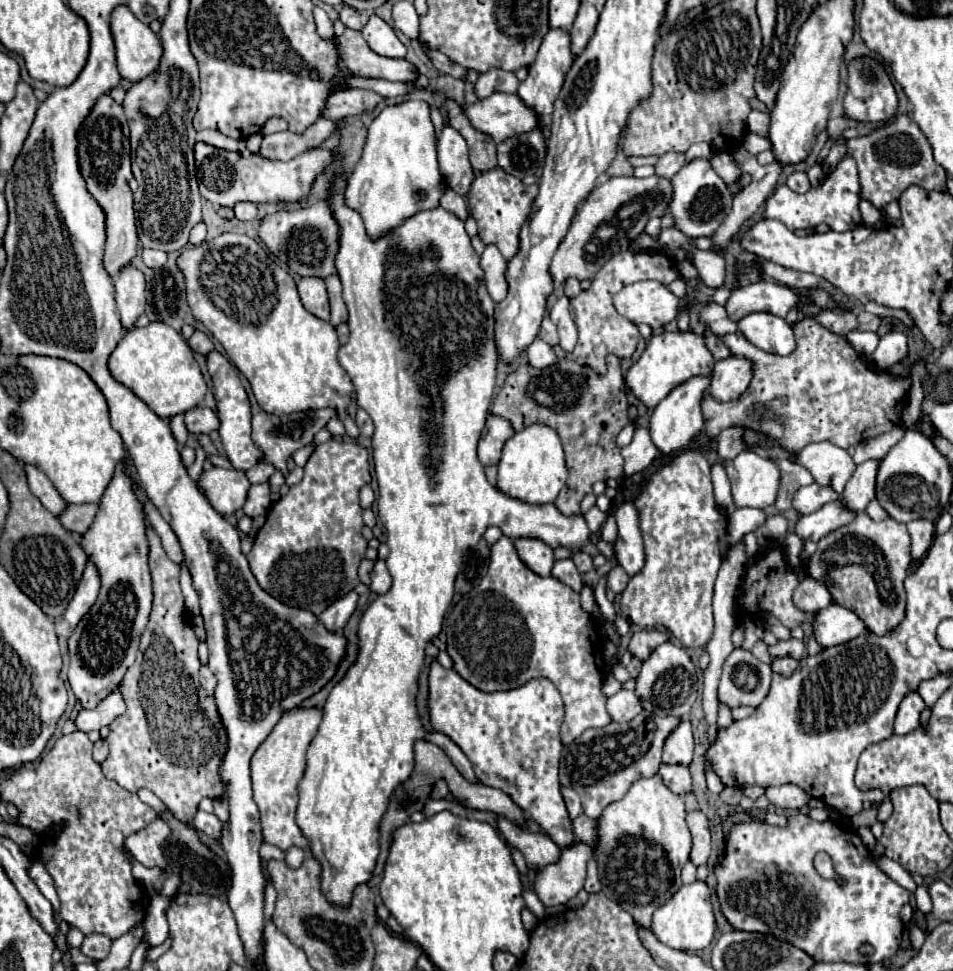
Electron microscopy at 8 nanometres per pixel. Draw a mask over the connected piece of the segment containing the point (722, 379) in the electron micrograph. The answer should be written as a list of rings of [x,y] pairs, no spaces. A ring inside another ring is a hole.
[[[728,356],[724,360],[718,360],[714,366],[710,394],[720,402],[734,400],[748,388],[750,380],[752,380],[752,360]]]

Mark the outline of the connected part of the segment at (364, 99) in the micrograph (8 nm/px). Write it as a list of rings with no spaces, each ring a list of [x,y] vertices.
[[[336,90],[328,94],[328,106],[324,106],[320,116],[336,120],[348,114],[362,114],[364,110],[372,110],[380,100],[382,96],[372,90]]]

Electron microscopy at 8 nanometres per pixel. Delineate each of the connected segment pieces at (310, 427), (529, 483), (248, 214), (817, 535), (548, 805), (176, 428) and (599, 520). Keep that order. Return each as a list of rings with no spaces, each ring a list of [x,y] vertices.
[[[324,408],[324,410],[308,410],[308,412],[298,412],[298,414],[290,414],[290,416],[274,416],[274,414],[268,414],[268,412],[260,412],[252,418],[252,440],[254,444],[262,450],[262,458],[260,462],[266,462],[266,464],[272,464],[274,468],[280,468],[282,472],[288,472],[286,470],[286,462],[288,458],[302,446],[310,444],[314,434],[320,432],[326,422],[334,416],[336,412],[330,410],[330,408]]]
[[[544,424],[526,426],[524,430],[514,432],[514,436],[504,444],[502,458],[498,464],[496,488],[506,492],[508,496],[530,504],[554,502],[566,480],[568,480],[568,468],[564,460],[564,448],[560,436],[550,426]]]
[[[238,202],[234,206],[234,214],[236,214],[238,220],[246,222],[246,220],[254,220],[256,214],[258,214],[258,210],[256,210],[256,204],[254,202]]]
[[[842,500],[828,502],[828,506],[822,506],[820,510],[812,512],[808,516],[802,516],[796,522],[796,534],[802,540],[810,538],[810,540],[818,542],[820,538],[830,534],[832,530],[852,522],[852,518],[856,518],[856,512],[848,510],[848,506],[844,506]]]
[[[432,662],[430,666],[428,684],[430,684],[428,706],[430,706],[432,730],[450,736],[472,762],[476,778],[482,784],[504,790],[524,812],[530,812],[530,818],[536,820],[558,846],[572,844],[574,832],[564,800],[560,796],[560,782],[558,782],[558,762],[562,752],[558,730],[564,716],[564,704],[556,686],[552,686],[548,678],[534,678],[532,682],[526,682],[516,690],[482,692],[476,690],[472,684],[468,684],[456,670],[446,670],[438,662]]]
[[[178,414],[172,418],[170,418],[170,428],[173,432],[173,436],[176,439],[176,441],[179,444],[182,444],[181,446],[184,446],[184,444],[188,440],[189,432],[186,429],[186,426],[184,424],[184,414]]]
[[[592,506],[592,508],[584,514],[584,520],[588,522],[588,528],[590,528],[592,532],[600,532],[600,528],[602,528],[602,524],[604,524],[604,520],[606,520],[606,514],[600,512],[598,506]]]

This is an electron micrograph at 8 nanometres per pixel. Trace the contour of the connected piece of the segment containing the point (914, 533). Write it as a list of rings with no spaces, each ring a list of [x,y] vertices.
[[[912,520],[908,522],[908,532],[912,538],[912,558],[914,562],[920,562],[934,540],[936,526],[930,520]]]

